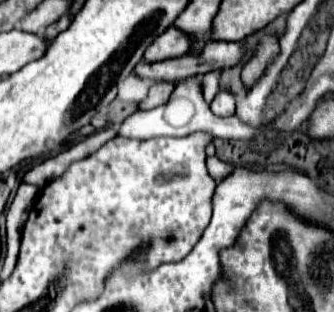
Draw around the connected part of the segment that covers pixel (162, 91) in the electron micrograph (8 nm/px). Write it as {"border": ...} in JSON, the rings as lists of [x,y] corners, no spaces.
{"border":[[[156,82],[156,84],[152,84],[150,90],[148,90],[148,96],[138,104],[138,110],[150,110],[150,108],[166,104],[172,90],[174,90],[174,84],[170,84],[170,82]]]}

